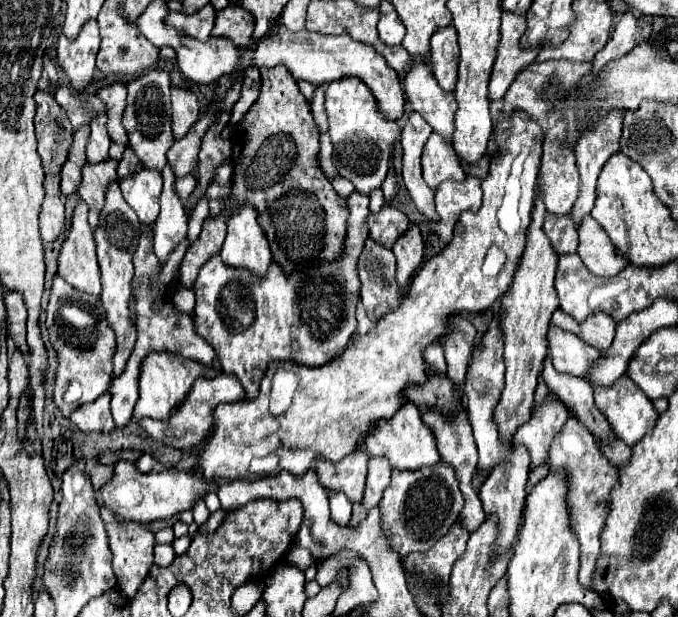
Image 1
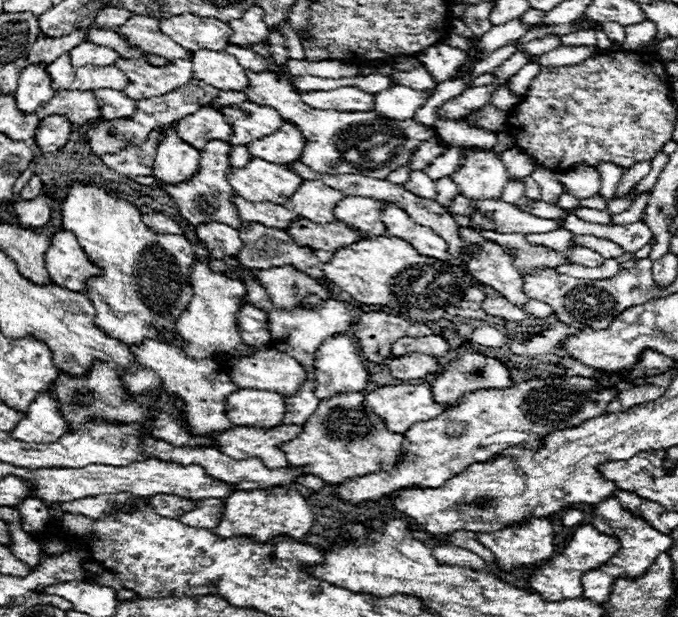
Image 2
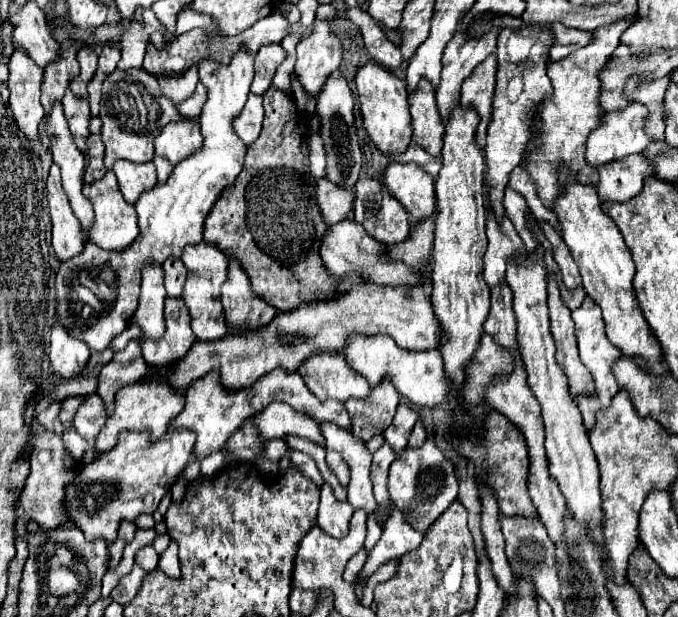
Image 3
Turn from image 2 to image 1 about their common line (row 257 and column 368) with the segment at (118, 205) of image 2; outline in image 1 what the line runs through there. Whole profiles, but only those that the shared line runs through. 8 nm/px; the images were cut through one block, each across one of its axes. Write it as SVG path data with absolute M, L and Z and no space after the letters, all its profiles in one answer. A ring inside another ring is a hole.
M340 78L330 82L325 90L324 106L330 122L330 138L332 138L332 162L338 172L350 180L358 192L370 194L380 188L388 168L394 144L400 140L402 128L394 120L386 120L386 116L378 108L378 100L372 90L360 78Z

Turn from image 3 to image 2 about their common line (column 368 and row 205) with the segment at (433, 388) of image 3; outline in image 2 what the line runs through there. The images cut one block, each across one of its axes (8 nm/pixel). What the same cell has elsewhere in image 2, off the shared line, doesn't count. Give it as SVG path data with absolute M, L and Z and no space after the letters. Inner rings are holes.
M346 196L334 208L336 220L362 230L362 234L366 236L384 236L386 226L380 220L380 214L382 202L364 196Z

